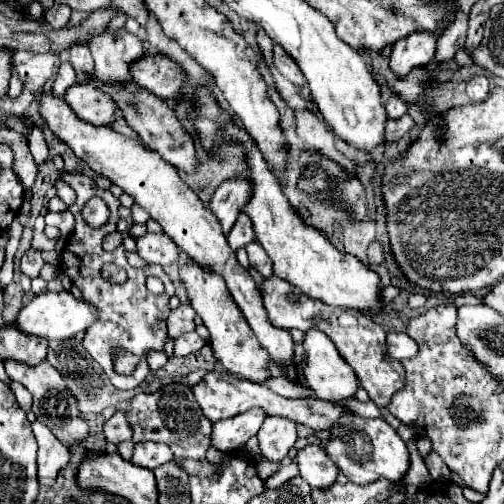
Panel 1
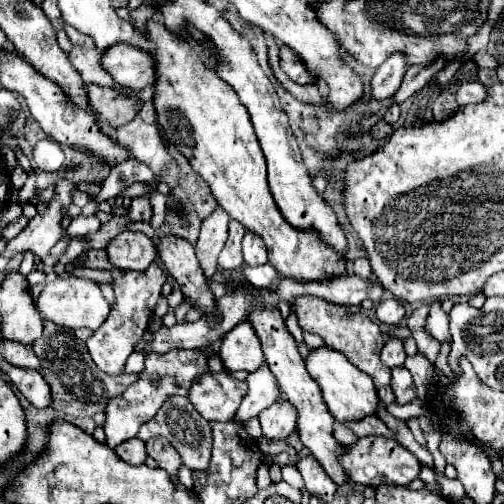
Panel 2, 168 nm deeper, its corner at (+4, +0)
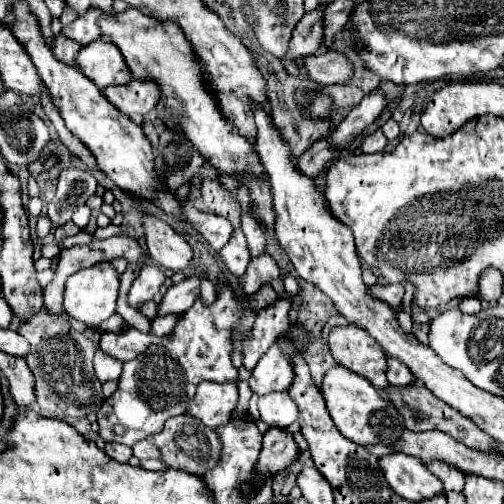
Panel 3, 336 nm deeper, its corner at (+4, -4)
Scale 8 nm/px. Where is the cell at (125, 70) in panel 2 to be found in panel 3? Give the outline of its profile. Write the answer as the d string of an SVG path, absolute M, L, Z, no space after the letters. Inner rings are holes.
M106 38L96 40L80 50L78 70L102 90L108 86L122 86L132 80L132 72L126 68L126 60L118 52L118 46L110 44Z

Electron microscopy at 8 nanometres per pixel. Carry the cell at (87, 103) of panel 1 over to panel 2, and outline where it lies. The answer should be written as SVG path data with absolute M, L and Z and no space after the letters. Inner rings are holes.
M88 84L88 96L98 122L112 128L124 126L140 112L140 100L136 94L122 94L114 88Z

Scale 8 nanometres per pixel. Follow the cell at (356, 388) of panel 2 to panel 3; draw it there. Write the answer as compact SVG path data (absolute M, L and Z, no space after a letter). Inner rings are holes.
M336 364L324 374L322 380L322 396L326 400L328 412L336 424L336 428L352 442L356 444L392 444L402 432L404 432L404 422L396 406L380 396L380 392L364 378L348 368L342 368Z

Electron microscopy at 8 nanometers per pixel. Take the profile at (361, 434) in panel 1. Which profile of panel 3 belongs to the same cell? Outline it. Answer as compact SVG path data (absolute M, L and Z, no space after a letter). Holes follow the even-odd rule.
M402 452L382 456L380 468L392 492L406 500L420 502L442 492L442 482L414 456Z

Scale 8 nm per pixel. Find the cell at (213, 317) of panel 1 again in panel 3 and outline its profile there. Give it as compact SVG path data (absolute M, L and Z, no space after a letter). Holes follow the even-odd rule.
M146 216L144 226L146 226L148 254L154 264L166 270L188 268L192 260L192 248L180 234L176 234L170 228L168 222L154 216Z

